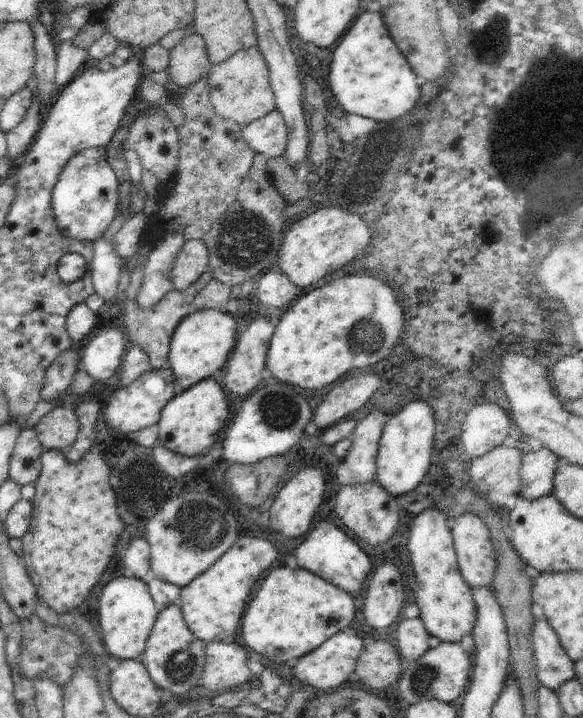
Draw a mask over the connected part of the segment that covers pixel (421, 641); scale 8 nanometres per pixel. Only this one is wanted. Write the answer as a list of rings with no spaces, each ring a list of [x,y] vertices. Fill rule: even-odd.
[[[421,617],[403,618],[391,630],[394,644],[404,662],[419,659],[429,648],[430,635]]]

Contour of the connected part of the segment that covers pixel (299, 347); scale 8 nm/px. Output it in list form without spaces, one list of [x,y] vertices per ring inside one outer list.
[[[342,276],[299,296],[277,321],[265,367],[273,374],[272,381],[311,392],[334,384],[352,368],[365,368],[387,358],[404,328],[404,310],[386,282],[374,276]]]

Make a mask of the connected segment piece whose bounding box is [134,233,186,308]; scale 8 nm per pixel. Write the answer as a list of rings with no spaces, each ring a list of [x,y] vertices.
[[[172,233],[156,244],[145,264],[142,285],[134,304],[142,308],[154,306],[173,289],[171,272],[185,242],[184,233]]]

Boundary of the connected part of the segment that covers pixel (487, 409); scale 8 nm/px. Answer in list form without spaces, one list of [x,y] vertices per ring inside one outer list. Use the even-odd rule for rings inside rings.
[[[494,402],[473,406],[465,416],[459,438],[467,458],[480,458],[502,445],[511,420],[509,414]]]

